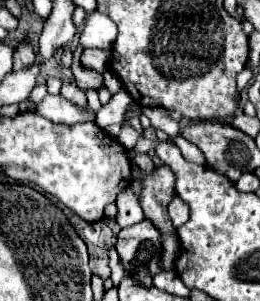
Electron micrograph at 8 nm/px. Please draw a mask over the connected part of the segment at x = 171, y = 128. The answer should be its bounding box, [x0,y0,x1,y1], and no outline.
[144,108,180,138]

